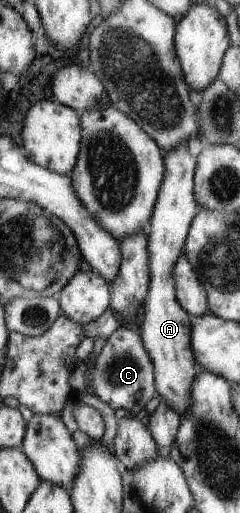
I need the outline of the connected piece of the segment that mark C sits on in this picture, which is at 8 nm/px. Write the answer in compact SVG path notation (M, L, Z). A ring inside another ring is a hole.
M123 324L114 329L114 333L110 333L100 354L88 362L89 366L94 363L89 387L93 387L94 395L117 413L137 417L145 409L146 403L156 395L153 363L144 349L142 337Z

